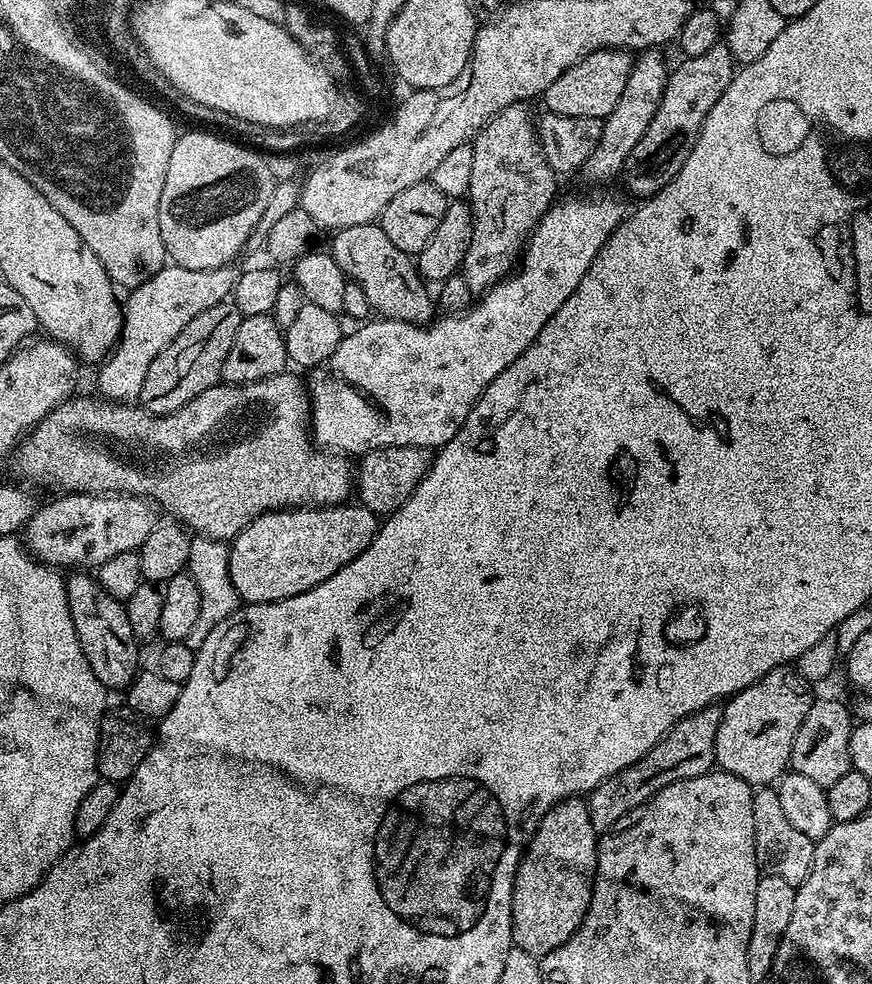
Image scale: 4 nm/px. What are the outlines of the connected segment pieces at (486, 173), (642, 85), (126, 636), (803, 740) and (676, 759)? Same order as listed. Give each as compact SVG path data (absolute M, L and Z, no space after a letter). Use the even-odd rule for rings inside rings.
M524 104L506 106L471 141L474 150L472 172L470 174L470 190L466 200L472 207L472 237L466 250L462 274L466 278L466 286L474 294L483 294L493 288L499 280L513 271L514 265L522 255L522 249L528 243L536 223L548 213L557 199L556 180L558 174L546 162L544 151L540 149L540 137L534 116L527 112Z
M644 50L635 57L630 78L626 78L626 90L622 90L618 106L614 106L612 113L604 117L602 138L598 140L594 154L590 154L590 158L584 164L582 176L586 179L608 180L611 176L619 177L623 173L626 158L630 158L630 150L634 150L642 134L646 134L646 126L650 126L666 90L670 64L664 61L662 53L660 50Z
M73 571L66 580L70 618L74 618L74 630L78 634L82 654L86 654L86 662L90 662L94 678L98 678L98 682L102 682L105 689L127 689L141 667L141 645L136 639L134 630L130 630L128 609L121 601L106 594L106 590L102 590L95 575L88 573L87 576L84 572L87 571Z
M813 699L810 710L794 738L791 771L806 774L806 778L818 782L827 790L842 774L846 774L852 767L850 762L850 734L854 727L854 716L840 700Z
M713 706L682 718L641 760L606 778L593 792L587 793L590 822L597 834L607 832L610 826L614 826L614 822L618 822L618 818L645 804L651 796L658 794L660 788L713 771L716 763L714 742L718 738L720 713L721 709Z

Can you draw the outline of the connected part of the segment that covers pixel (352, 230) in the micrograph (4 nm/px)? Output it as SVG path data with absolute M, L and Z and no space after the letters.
M379 223L363 224L339 229L330 245L330 251L345 277L362 286L373 313L384 318L427 325L433 319L434 296L428 293L429 285L422 279L413 257L398 250L380 229Z

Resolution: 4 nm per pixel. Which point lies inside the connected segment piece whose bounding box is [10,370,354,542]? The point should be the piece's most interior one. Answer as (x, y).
(238, 450)

